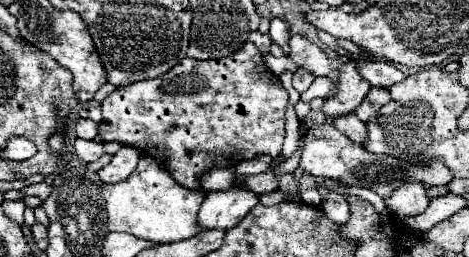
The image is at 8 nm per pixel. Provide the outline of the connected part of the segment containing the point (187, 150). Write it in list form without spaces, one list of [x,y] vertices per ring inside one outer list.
[[[245,42],[245,46],[229,58],[209,62],[183,58],[177,66],[173,66],[173,70],[153,80],[143,80],[113,90],[101,102],[103,120],[99,122],[99,136],[103,142],[119,142],[139,150],[159,162],[179,186],[203,192],[201,174],[211,168],[231,168],[261,154],[269,154],[271,158],[279,156],[285,138],[283,116],[289,104],[287,100],[287,90],[279,78],[267,70],[257,46],[253,46],[253,42]]]

